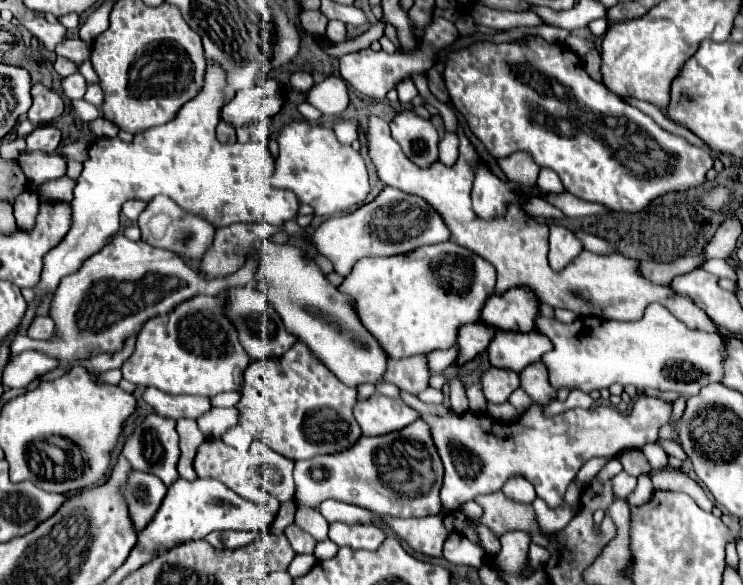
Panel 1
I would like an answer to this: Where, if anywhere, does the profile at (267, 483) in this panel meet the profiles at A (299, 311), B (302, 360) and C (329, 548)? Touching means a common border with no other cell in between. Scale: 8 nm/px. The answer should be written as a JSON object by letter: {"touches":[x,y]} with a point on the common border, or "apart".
{"A":"apart","B":{"touches":[284,456]},"C":"apart"}

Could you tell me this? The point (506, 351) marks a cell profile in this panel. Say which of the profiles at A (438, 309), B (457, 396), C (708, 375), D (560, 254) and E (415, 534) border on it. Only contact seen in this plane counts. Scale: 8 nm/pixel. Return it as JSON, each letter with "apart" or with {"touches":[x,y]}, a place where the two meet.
{"A":"apart","B":"apart","C":{"touches":[547,340]},"D":"apart","E":"apart"}

